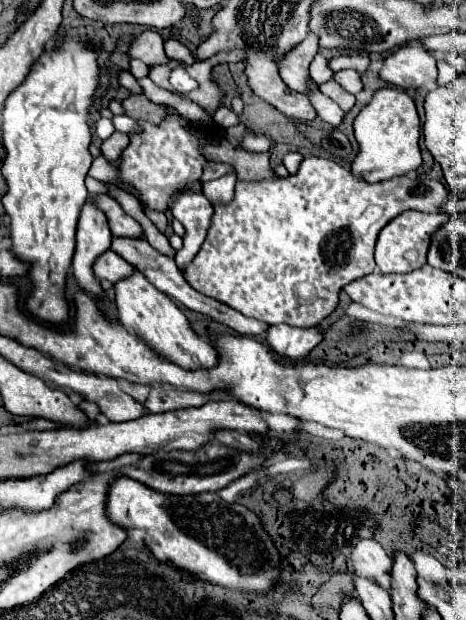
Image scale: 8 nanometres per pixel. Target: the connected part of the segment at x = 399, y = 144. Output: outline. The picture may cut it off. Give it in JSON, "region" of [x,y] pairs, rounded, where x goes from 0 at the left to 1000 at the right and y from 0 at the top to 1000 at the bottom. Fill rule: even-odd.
{"region":[[[818,142],[762,190],[762,226],[770,245],[753,261],[753,281],[783,294],[835,290],[903,268],[899,187],[886,158],[852,142]]]}

